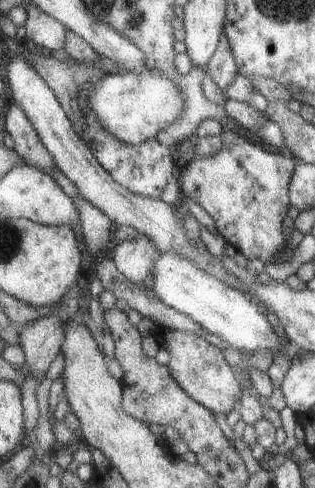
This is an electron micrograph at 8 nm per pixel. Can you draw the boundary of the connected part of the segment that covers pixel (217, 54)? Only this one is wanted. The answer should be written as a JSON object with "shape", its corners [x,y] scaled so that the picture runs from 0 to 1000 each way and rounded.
{"shape":[[[698,74],[689,98],[683,98],[651,131],[651,145],[663,152],[683,176],[702,184],[702,191],[740,168],[752,137],[733,115],[727,94],[721,94],[714,74]]]}

